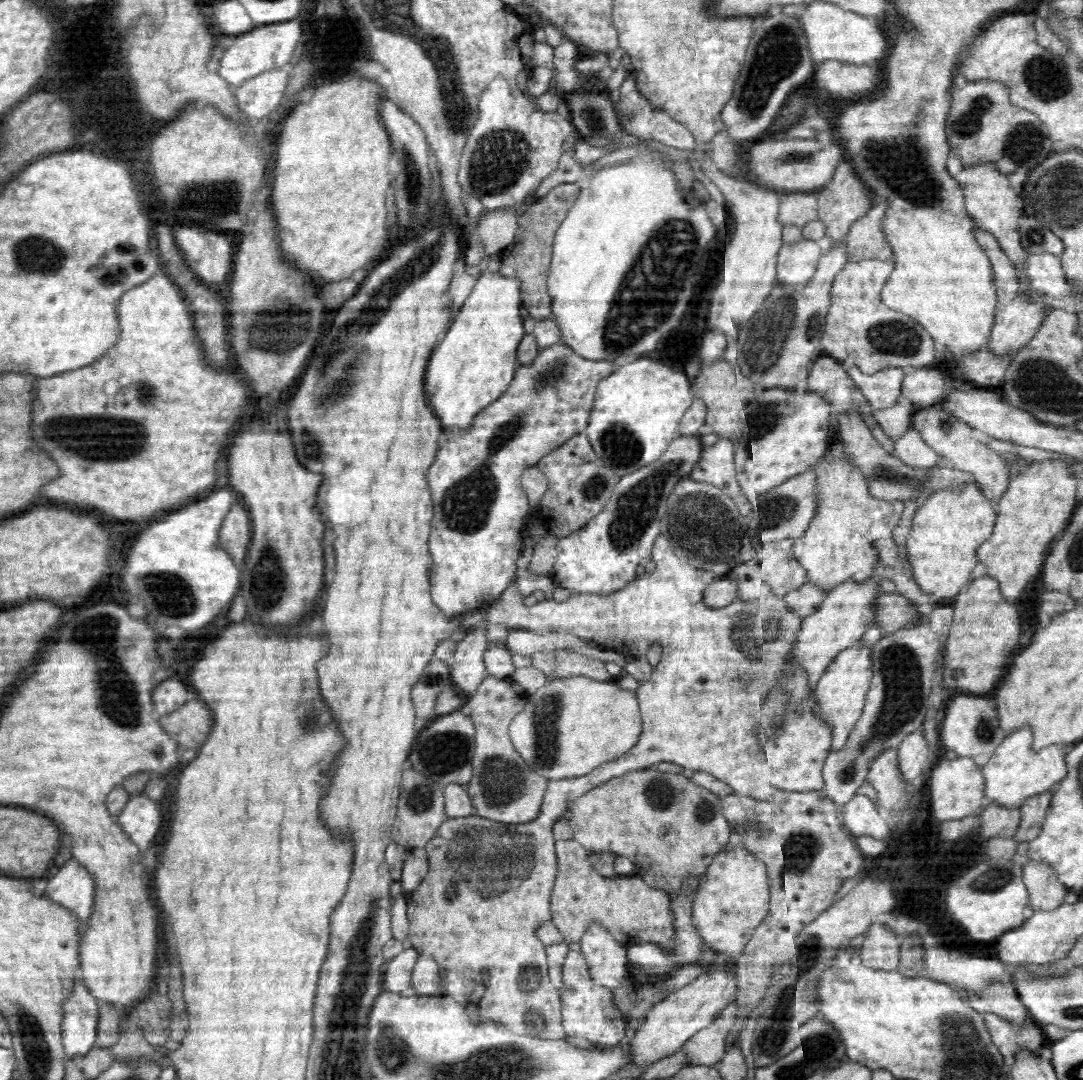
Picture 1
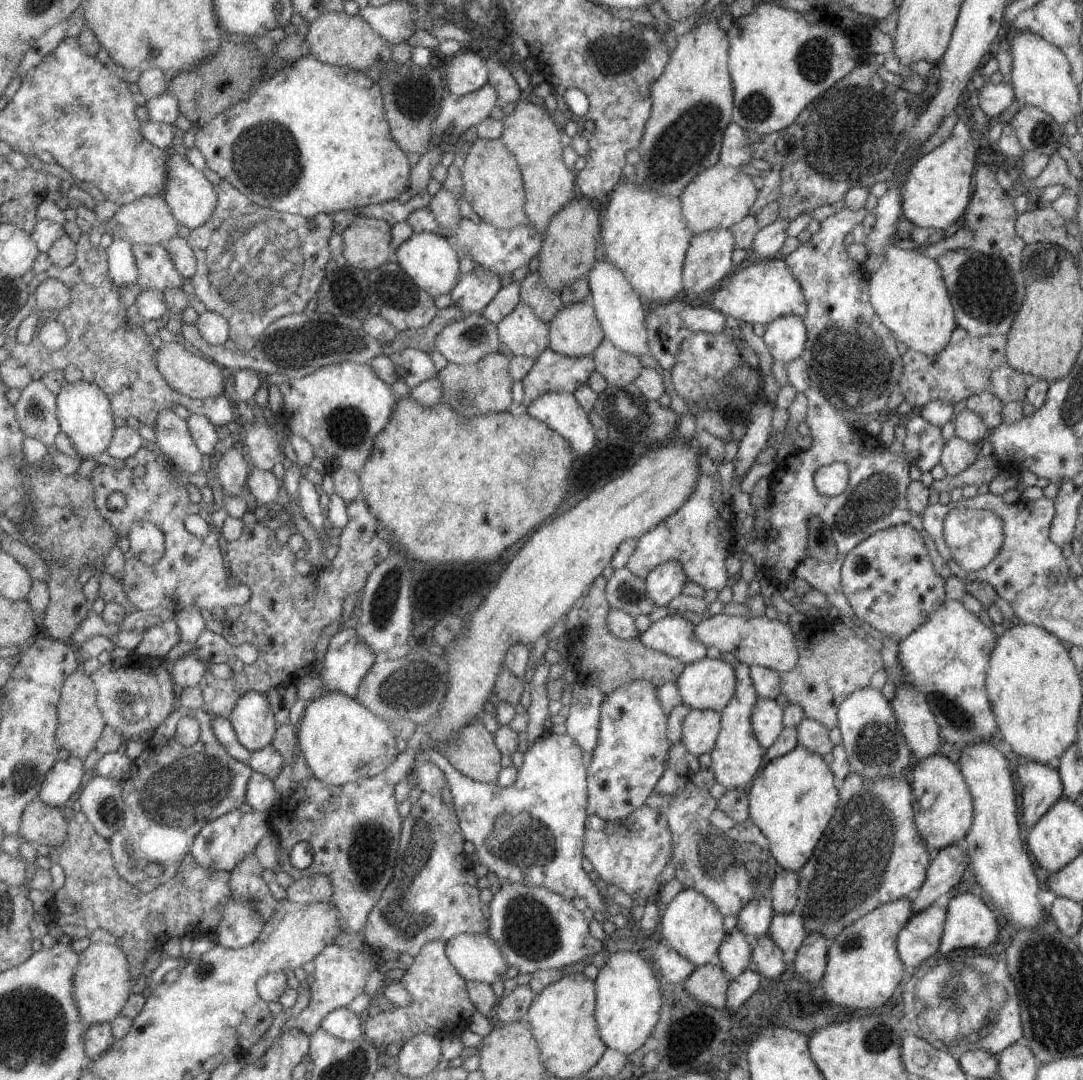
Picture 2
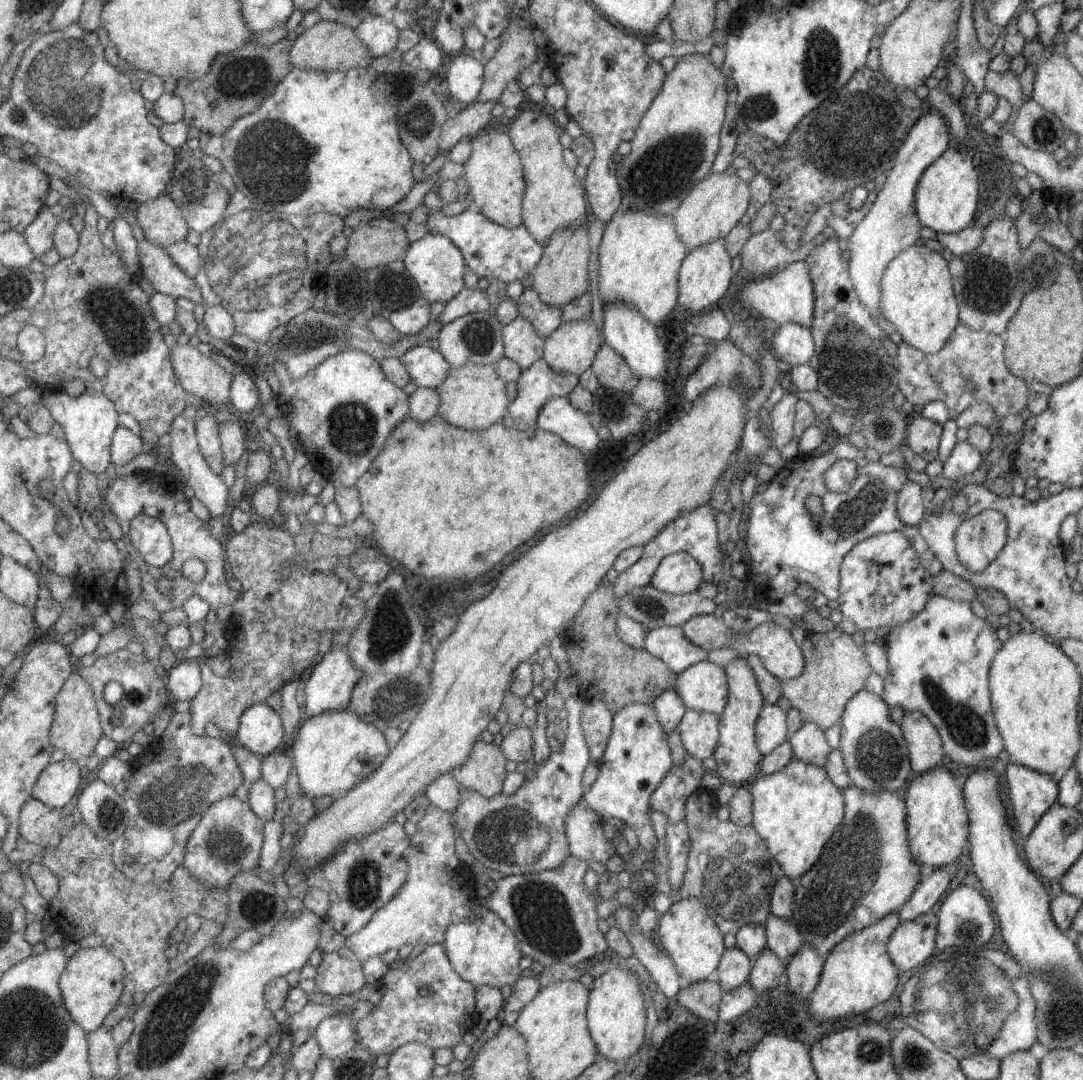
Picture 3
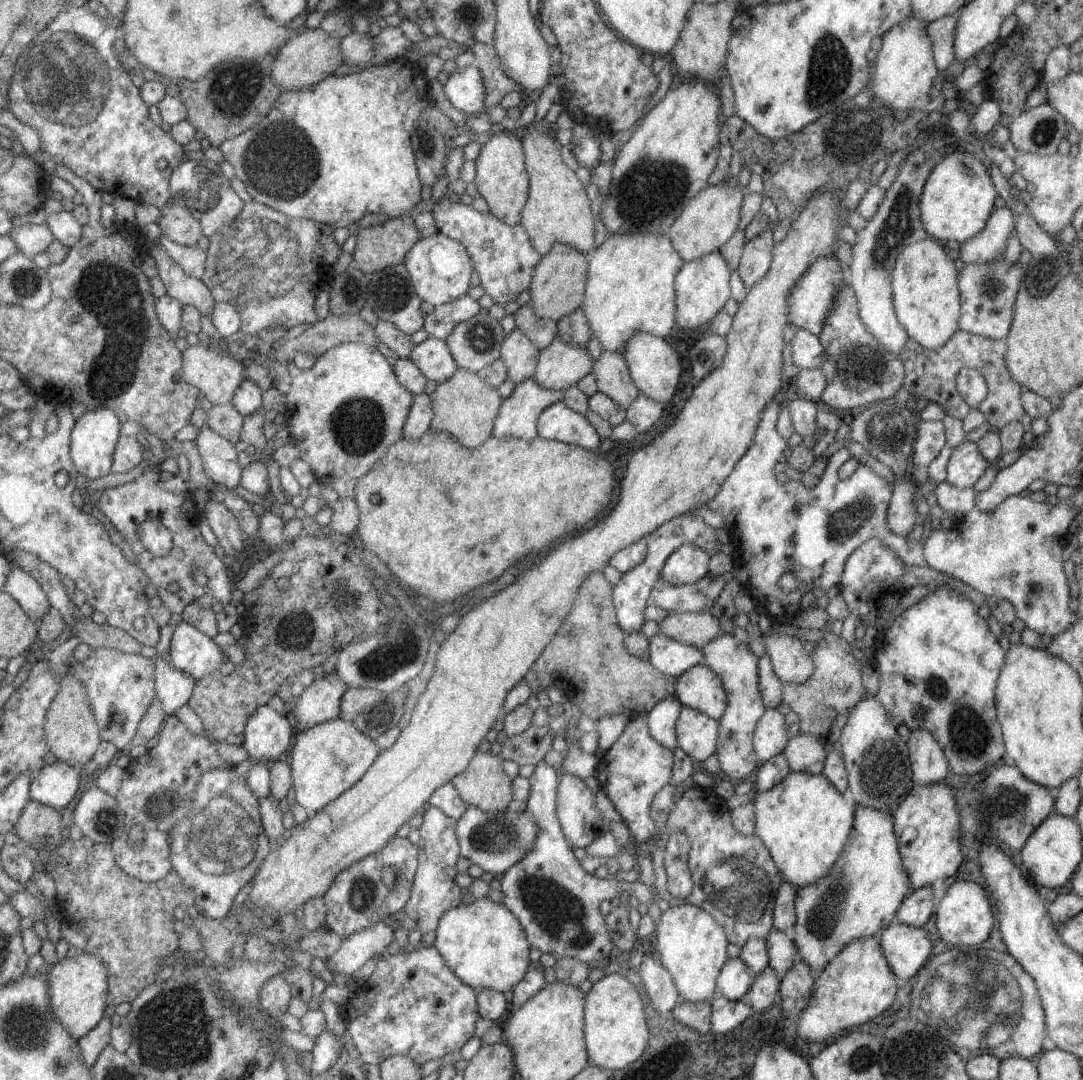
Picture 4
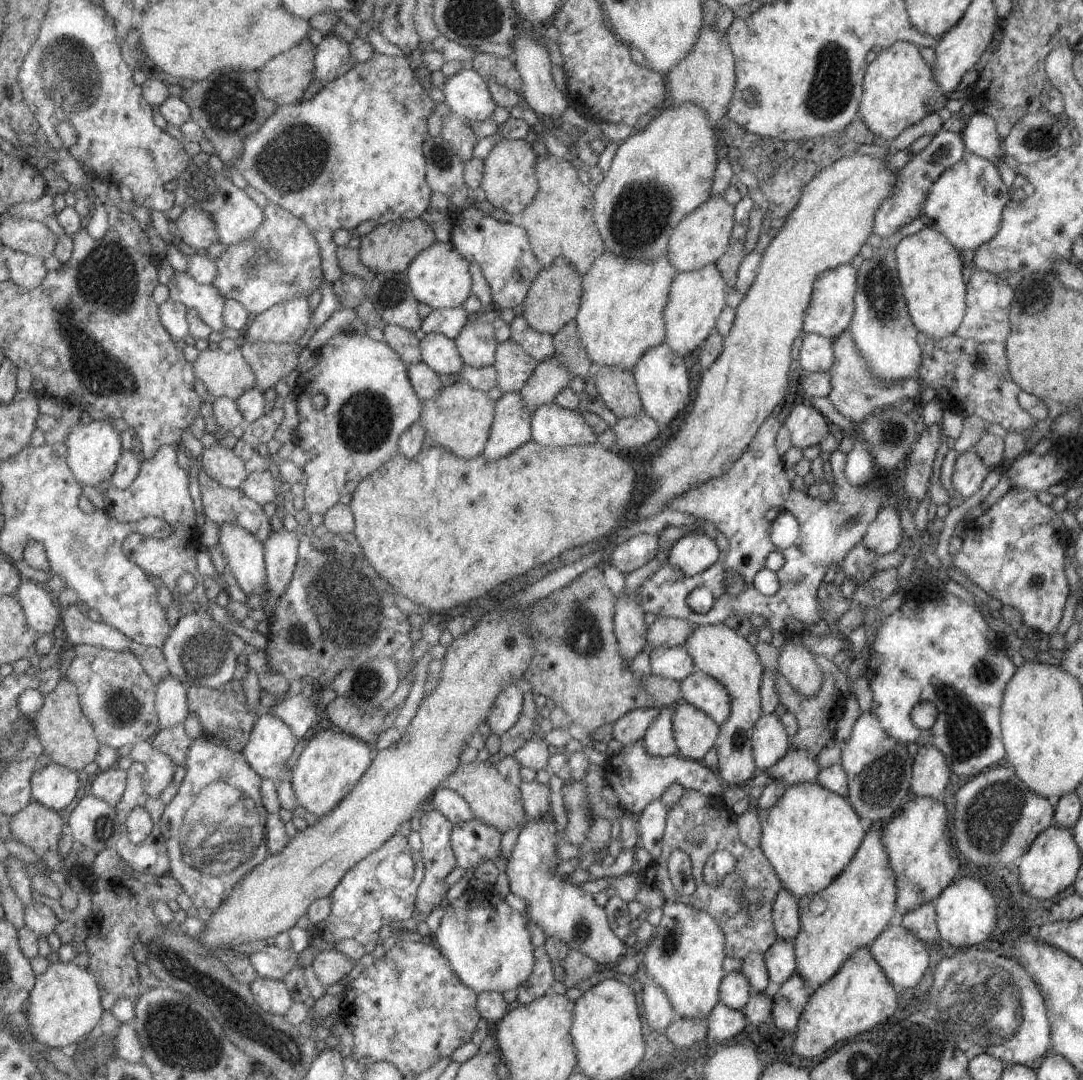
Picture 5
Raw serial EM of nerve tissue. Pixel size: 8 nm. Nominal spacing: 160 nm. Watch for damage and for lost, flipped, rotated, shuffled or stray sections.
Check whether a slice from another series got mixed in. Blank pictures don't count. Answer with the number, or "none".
1

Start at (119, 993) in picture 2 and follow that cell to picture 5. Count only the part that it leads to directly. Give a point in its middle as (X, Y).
(66, 1005)

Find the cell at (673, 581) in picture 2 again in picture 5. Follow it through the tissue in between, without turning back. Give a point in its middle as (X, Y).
(691, 555)

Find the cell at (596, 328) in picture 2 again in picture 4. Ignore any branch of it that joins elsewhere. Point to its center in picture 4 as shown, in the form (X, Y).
(560, 364)

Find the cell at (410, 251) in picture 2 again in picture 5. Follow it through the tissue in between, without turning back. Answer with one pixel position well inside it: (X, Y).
(439, 278)

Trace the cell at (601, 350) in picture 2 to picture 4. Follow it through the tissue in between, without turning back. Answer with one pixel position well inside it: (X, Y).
(613, 379)

